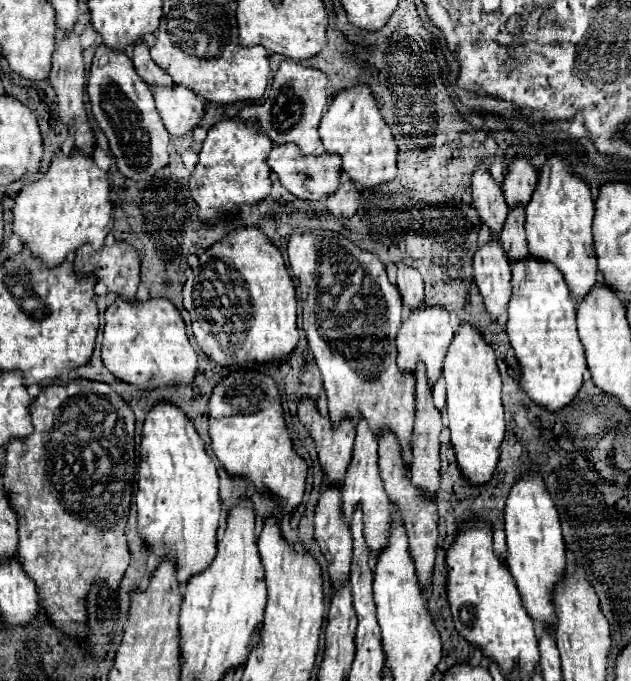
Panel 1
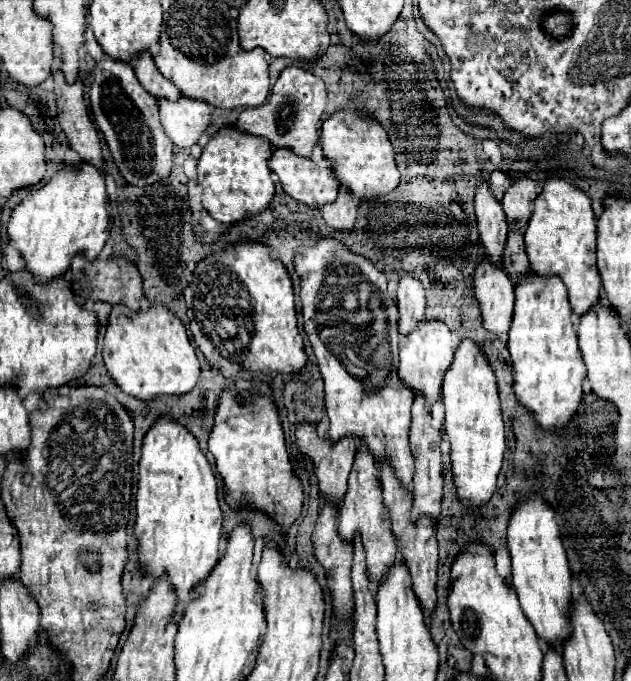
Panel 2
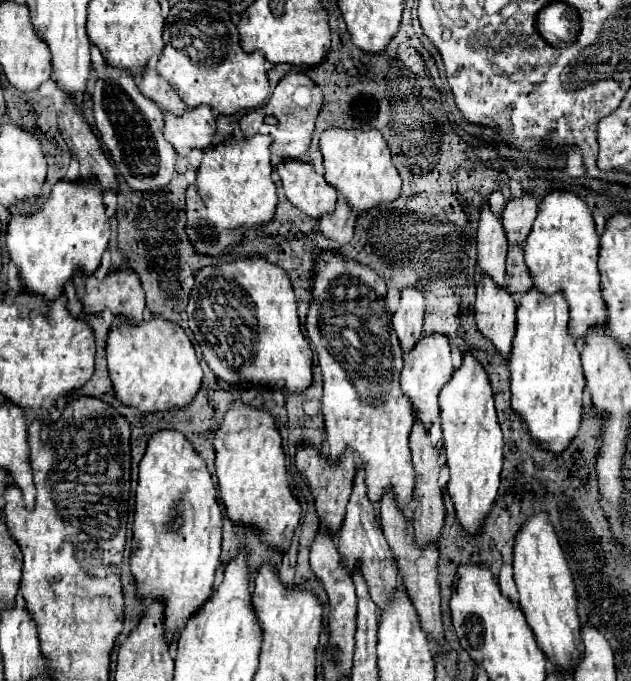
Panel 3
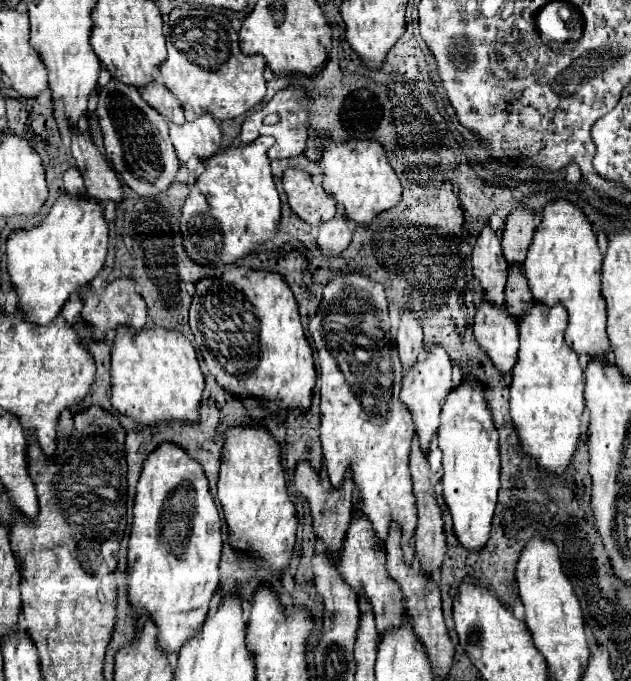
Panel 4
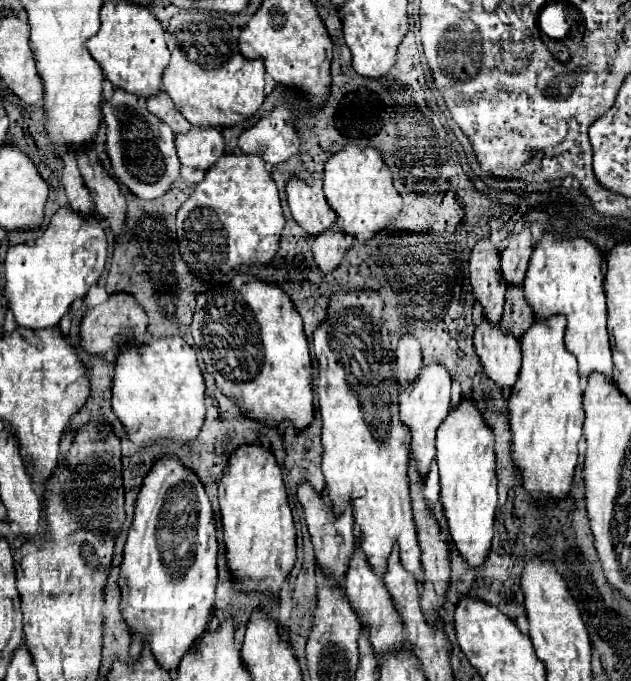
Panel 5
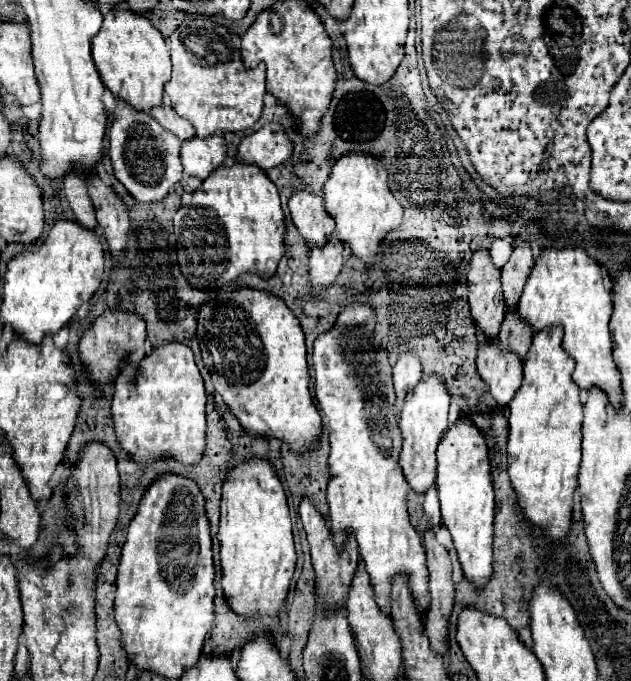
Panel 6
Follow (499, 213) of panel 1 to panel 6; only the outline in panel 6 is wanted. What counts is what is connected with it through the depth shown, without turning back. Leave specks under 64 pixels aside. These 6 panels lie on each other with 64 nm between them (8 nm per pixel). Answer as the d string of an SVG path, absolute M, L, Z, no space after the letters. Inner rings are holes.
M486 248L472 254L468 268L468 300L470 312L484 338L496 338L504 318L504 294L500 284L500 270L494 266Z

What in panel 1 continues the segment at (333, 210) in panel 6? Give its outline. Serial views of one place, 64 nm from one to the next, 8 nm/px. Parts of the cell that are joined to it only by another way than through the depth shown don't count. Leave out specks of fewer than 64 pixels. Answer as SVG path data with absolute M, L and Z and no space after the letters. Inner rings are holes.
M368 86L344 88L336 96L332 96L320 120L318 134L326 152L336 152L342 156L342 170L350 176L350 180L356 182L360 190L374 188L396 176L398 146L392 130L380 114L378 100L376 96L372 96L372 90Z

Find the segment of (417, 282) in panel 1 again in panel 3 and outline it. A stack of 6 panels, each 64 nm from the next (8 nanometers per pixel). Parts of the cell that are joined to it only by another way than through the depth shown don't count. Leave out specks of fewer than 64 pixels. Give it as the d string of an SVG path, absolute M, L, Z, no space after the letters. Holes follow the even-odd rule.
M416 286L402 288L400 306L392 318L394 332L402 344L402 350L410 350L420 338L424 324L424 294Z

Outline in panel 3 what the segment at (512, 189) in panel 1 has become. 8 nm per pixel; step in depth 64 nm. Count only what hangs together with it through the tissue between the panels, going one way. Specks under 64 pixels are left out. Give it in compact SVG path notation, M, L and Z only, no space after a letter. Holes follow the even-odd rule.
M522 192L520 198L510 198L502 212L502 222L508 234L508 244L522 244L532 230L538 212L538 198L530 192Z

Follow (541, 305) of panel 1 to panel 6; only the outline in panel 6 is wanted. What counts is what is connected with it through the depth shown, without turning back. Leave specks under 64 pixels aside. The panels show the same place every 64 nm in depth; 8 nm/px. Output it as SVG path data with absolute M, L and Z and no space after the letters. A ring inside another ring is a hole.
M552 326L552 328L542 328L540 332L534 332L532 334L532 348L528 350L528 356L524 360L524 380L522 380L522 386L518 388L516 396L512 398L512 404L510 404L510 436L508 436L508 474L510 474L510 480L512 480L512 486L516 490L516 496L518 496L518 504L520 508L524 510L524 516L528 520L532 520L536 526L544 528L546 534L556 542L558 538L562 538L566 532L568 532L568 526L572 522L572 494L578 486L576 482L576 474L578 474L578 466L580 466L580 442L582 442L582 402L580 402L580 388L576 388L576 384L572 384L572 368L576 366L576 362L572 360L572 356L568 356L560 344L562 336L564 336L564 328L560 326Z

